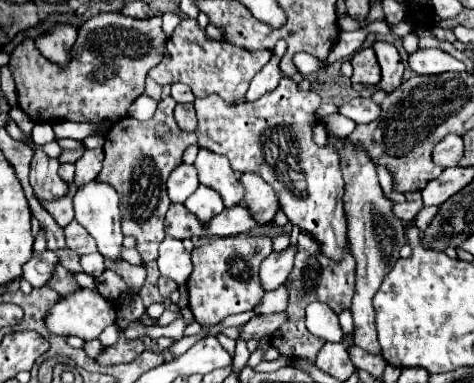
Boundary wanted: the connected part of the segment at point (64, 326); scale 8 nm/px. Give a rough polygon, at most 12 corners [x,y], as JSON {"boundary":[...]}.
{"boundary":[[98,291],[62,297],[48,317],[52,333],[98,339],[116,307]]}

